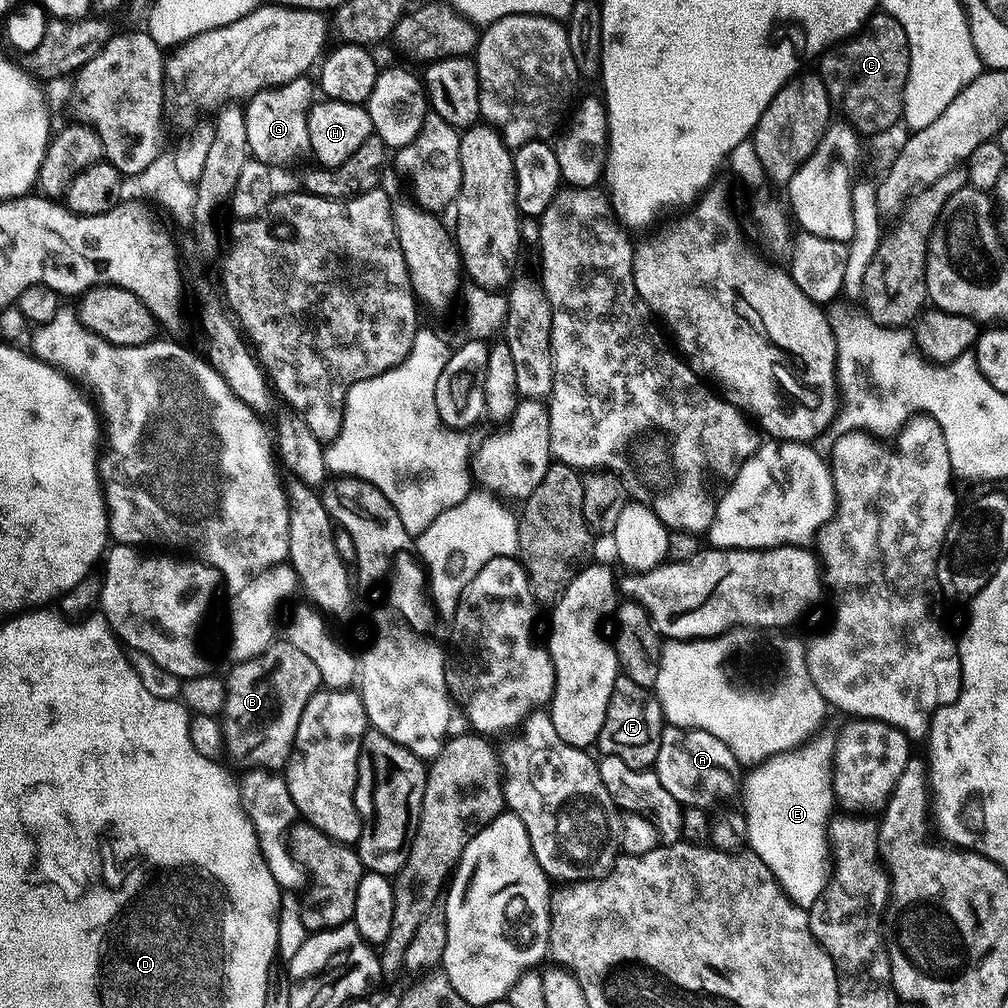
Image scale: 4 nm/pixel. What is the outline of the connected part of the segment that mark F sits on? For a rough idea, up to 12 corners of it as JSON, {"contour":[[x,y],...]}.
{"contour":[[621,674],[599,751],[631,768],[658,758],[664,711],[655,691]]}

